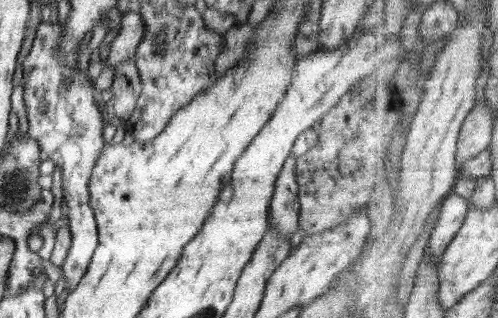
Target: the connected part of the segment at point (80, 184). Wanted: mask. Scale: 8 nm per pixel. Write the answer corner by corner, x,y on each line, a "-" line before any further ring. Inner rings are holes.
42,21
37,28
31,51
23,61
24,101
26,102
29,136
38,141
42,152
46,152
62,171
62,195
68,206
65,223
70,227
72,245
68,249
62,272
65,288
72,292
84,276
94,251
98,246
97,222
90,206
90,175
92,167
100,157
104,142
102,138
106,125
106,114
100,102
100,94
94,89
88,72
80,72
77,59
83,46
74,54
60,54
59,39
63,26
-
62,57
62,61
58,61

